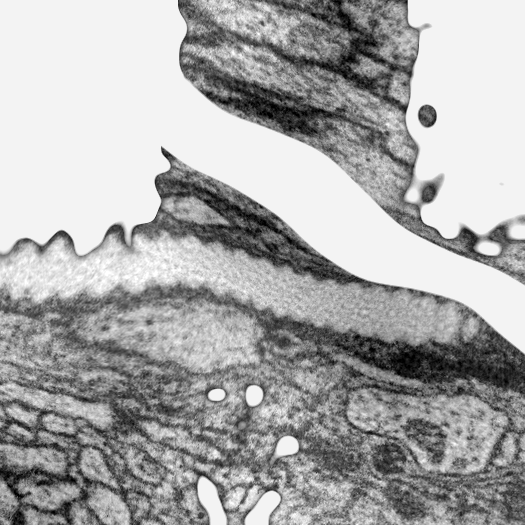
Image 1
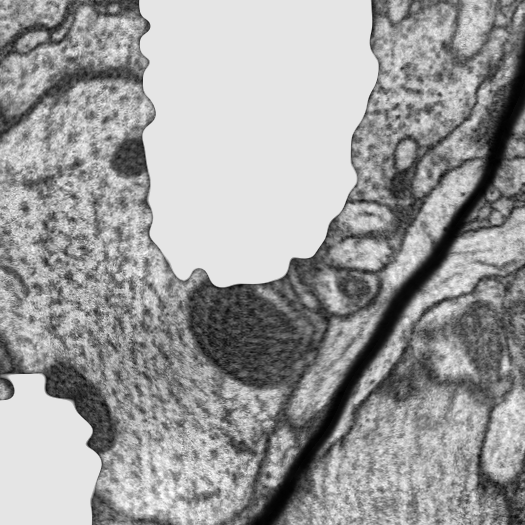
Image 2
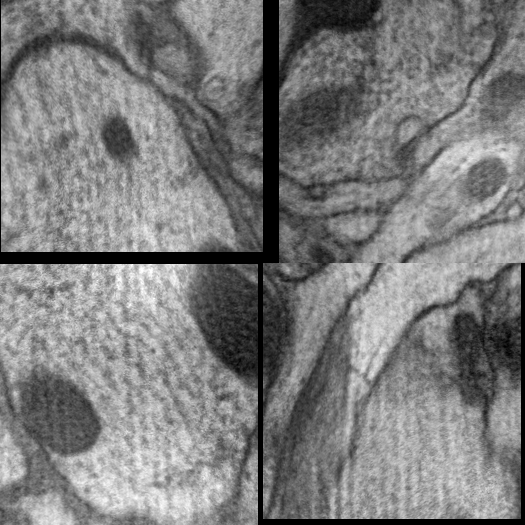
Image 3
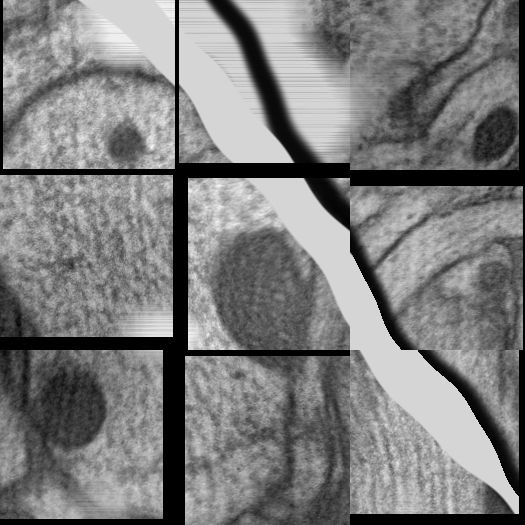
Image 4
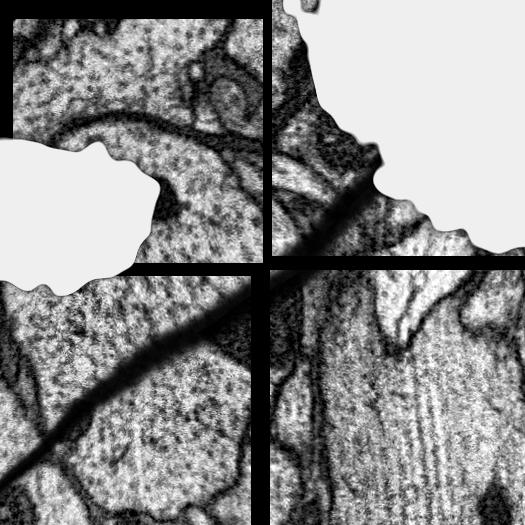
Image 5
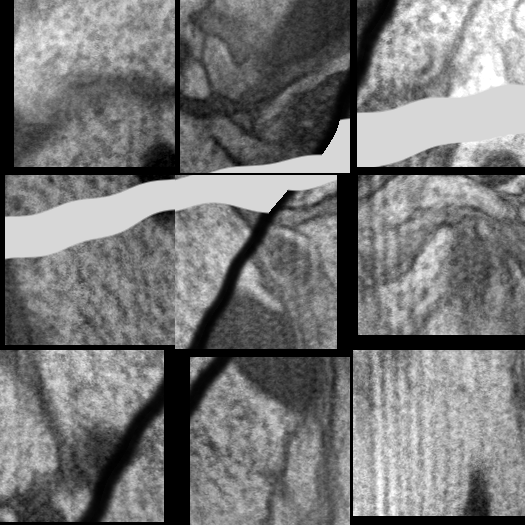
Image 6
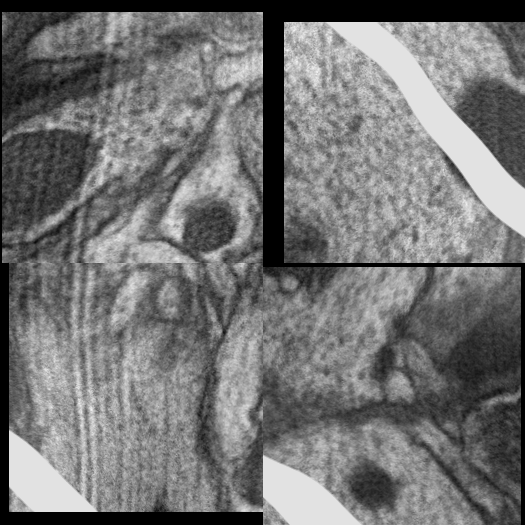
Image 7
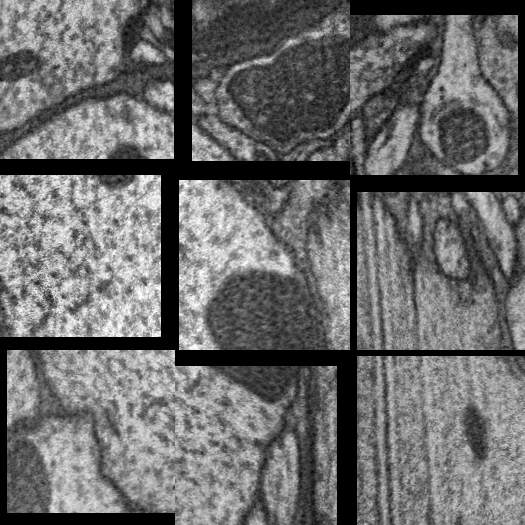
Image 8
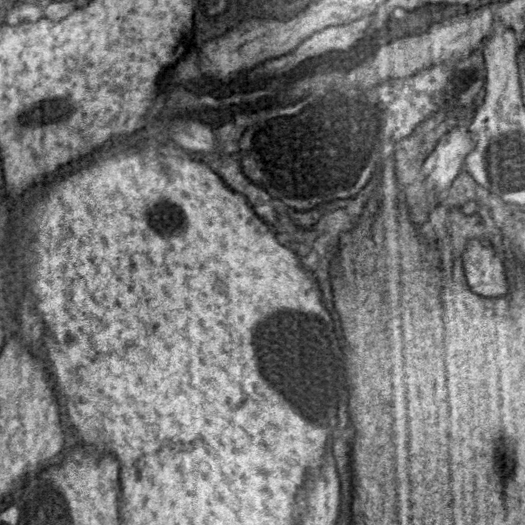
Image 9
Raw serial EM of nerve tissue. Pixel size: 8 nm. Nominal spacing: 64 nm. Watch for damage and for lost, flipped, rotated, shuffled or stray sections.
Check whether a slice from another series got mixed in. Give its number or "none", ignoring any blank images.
1

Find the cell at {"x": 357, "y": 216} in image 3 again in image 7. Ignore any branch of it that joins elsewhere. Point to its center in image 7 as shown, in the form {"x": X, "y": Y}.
{"x": 106, "y": 250}

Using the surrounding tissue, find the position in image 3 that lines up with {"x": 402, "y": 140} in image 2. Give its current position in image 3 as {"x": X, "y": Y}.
{"x": 402, "y": 121}

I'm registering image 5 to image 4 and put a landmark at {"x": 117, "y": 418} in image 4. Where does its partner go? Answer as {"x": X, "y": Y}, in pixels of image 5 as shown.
{"x": 106, "y": 415}

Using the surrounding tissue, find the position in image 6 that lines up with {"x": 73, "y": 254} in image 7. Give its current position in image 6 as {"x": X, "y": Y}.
{"x": 376, "y": 195}

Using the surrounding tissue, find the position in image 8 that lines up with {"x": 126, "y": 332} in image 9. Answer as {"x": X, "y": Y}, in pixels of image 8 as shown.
{"x": 79, "y": 288}

